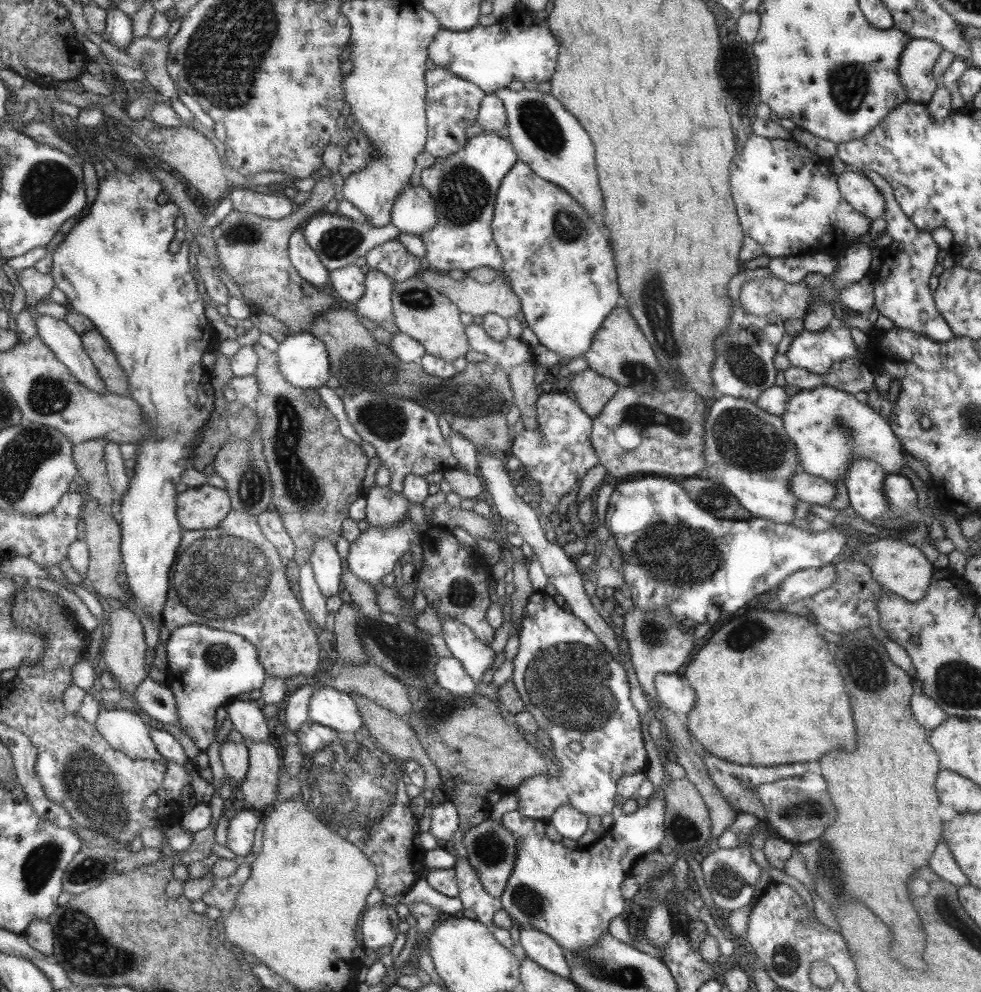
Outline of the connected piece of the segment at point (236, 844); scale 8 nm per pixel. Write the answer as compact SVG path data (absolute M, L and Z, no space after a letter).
M243 808L229 820L226 846L236 856L248 856L254 846L254 830L260 824L254 810Z

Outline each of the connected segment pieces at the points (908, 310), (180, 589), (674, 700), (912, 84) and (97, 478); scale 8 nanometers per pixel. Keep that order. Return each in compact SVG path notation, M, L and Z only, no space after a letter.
M861 168L861 170L864 171L864 175L877 187L877 190L880 192L880 195L884 198L886 198L886 211L884 211L884 220L887 222L887 228L886 232L888 234L891 234L892 236L892 244L888 246L884 252L884 262L883 265L880 268L880 271L875 274L874 278L874 284L875 284L875 307L878 309L879 314L882 314L882 316L886 316L886 318L889 318L894 323L894 327L903 328L904 330L910 330L912 332L916 332L916 334L920 334L920 336L925 336L926 338L930 338L930 340L934 340L934 342L948 342L948 340L952 340L954 338L955 334L952 332L952 329L950 326L948 326L948 323L944 320L943 316L938 312L938 309L936 308L935 300L933 298L933 292L929 288L929 280L932 276L932 270L934 270L934 266L938 263L938 256L941 250L939 247L935 244L934 239L932 238L932 235L928 231L921 231L918 230L918 227L902 212L901 206L898 204L898 201L896 201L896 197L894 197L893 189L889 185L882 176L879 176L876 172L871 172L871 170L866 170L866 168Z
M232 511L216 528L184 530L176 568L171 569L172 596L168 596L163 609L163 624L169 631L192 624L224 630L242 636L256 647L267 676L290 679L300 674L307 678L315 675L320 664L321 646L308 622L307 610L302 608L303 604L298 602L288 584L286 566L280 560L278 549L258 528L258 516Z
M660 674L656 677L655 686L658 689L660 703L672 712L690 714L696 704L696 692L686 680L678 674Z
M928 38L912 39L904 50L899 74L904 88L908 90L907 102L927 105L940 84L933 75L936 59L944 48Z
M108 438L94 439L75 445L75 459L79 464L80 474L89 485L89 495L96 498L102 508L111 513L114 502L119 498L112 484L106 460Z

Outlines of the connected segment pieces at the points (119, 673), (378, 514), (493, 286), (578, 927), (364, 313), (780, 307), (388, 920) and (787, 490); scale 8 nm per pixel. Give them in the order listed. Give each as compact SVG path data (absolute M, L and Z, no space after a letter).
M128 609L115 610L110 614L110 627L108 627L103 645L103 652L110 671L130 694L134 694L136 688L146 678L146 652L147 642L144 633L143 622L139 620L138 614Z
M389 486L372 487L363 498L363 503L367 507L366 522L369 526L378 526L380 528L392 528L398 526L407 516L409 502L403 492L396 492Z
M425 266L417 275L417 278L423 280L428 286L443 292L443 295L451 298L462 312L468 312L476 318L481 318L485 314L490 314L490 312L499 314L506 319L512 318L512 316L521 318L522 301L516 295L512 285L507 284L501 275L490 283L480 284L468 276L461 280L455 280L449 275L442 275L441 272Z
M666 771L658 795L650 796L648 804L642 808L638 807L635 812L625 814L622 804L616 804L612 812L614 822L611 829L592 844L574 850L546 836L547 821L524 816L524 813L517 810L506 812L500 821L518 838L519 856L516 860L515 871L512 872L507 888L499 899L503 909L511 913L515 919L518 929L536 928L540 932L547 933L563 946L567 955L586 952L590 946L594 946L600 940L600 936L608 931L612 918L624 912L624 897L620 896L620 884L631 876L634 862L645 854L658 851L660 842L664 840L666 803L664 803L664 789L662 788L670 780L671 777Z
M370 270L365 274L366 290L364 296L355 302L355 312L359 318L366 318L372 322L384 322L393 313L392 289L394 289L392 278L388 278L382 272Z
M770 273L768 277L750 279L742 284L739 303L748 314L766 316L776 312L786 321L807 314L812 294L805 280L790 284Z
M376 903L364 913L362 919L362 946L380 950L383 946L392 944L398 934L397 926L400 922L400 915L394 906Z
M718 395L713 400L706 417L706 472L708 479L723 484L750 512L752 517L770 519L776 523L792 524L799 497L792 492L792 478L796 471L803 470L800 465L799 449L784 428L783 416L776 416L757 403L732 396Z

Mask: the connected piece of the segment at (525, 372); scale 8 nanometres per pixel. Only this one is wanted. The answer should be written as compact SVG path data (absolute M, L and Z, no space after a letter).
M524 363L510 370L512 388L515 390L516 406L520 409L520 420L525 430L538 430L537 400L539 387L534 382L535 364Z

